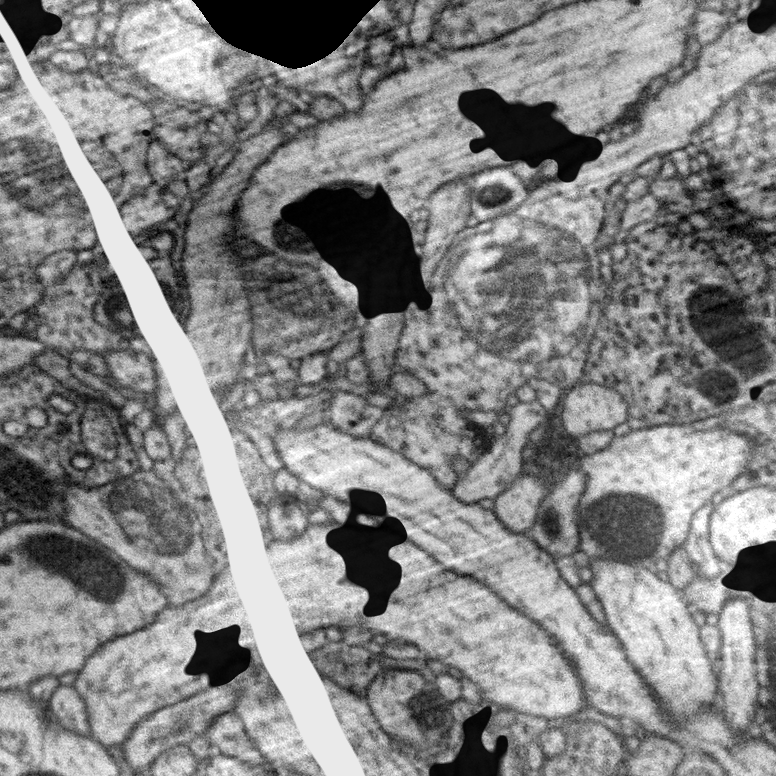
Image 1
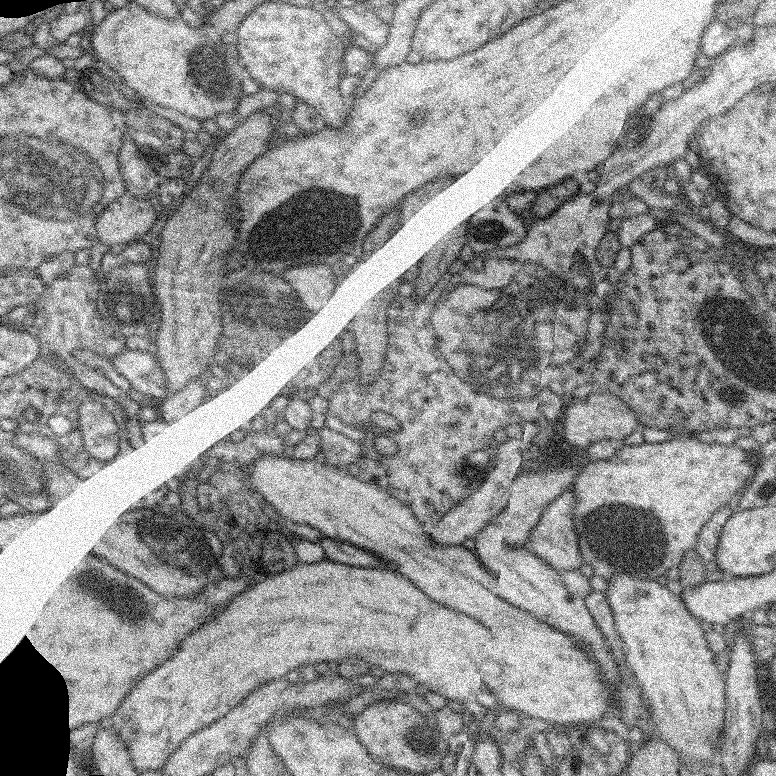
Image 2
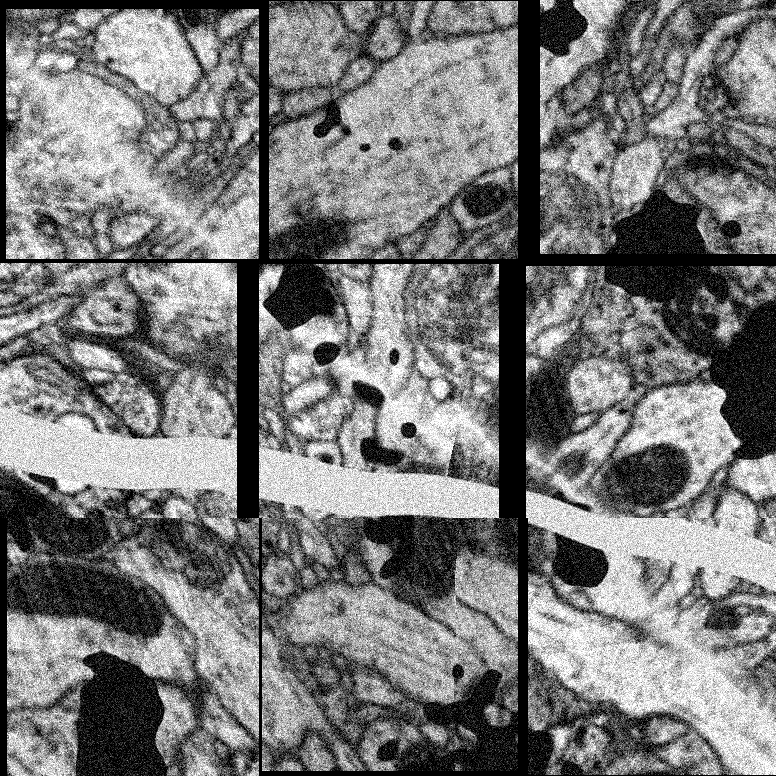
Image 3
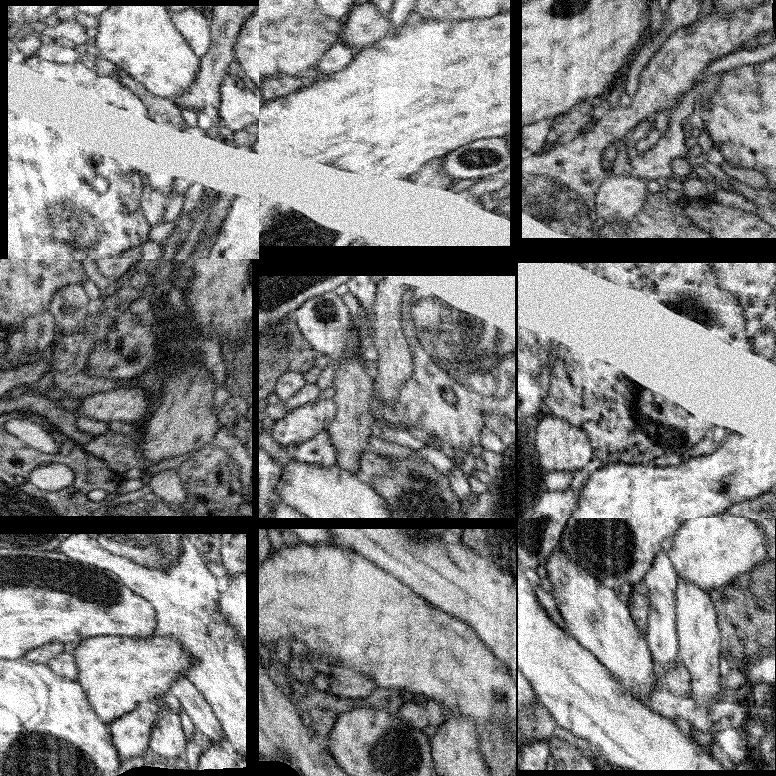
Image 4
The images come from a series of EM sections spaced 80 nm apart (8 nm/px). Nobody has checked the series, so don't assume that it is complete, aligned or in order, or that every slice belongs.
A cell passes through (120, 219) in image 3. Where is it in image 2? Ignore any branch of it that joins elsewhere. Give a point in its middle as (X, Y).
(126, 222)

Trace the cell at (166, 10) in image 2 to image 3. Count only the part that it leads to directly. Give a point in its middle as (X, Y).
(204, 39)

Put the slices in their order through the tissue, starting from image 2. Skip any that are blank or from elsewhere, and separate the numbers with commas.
2, 1, 4, 3

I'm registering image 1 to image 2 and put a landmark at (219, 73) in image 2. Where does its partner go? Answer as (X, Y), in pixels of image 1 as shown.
(245, 70)

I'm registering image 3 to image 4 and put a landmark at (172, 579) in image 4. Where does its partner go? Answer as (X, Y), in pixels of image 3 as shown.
(218, 602)

